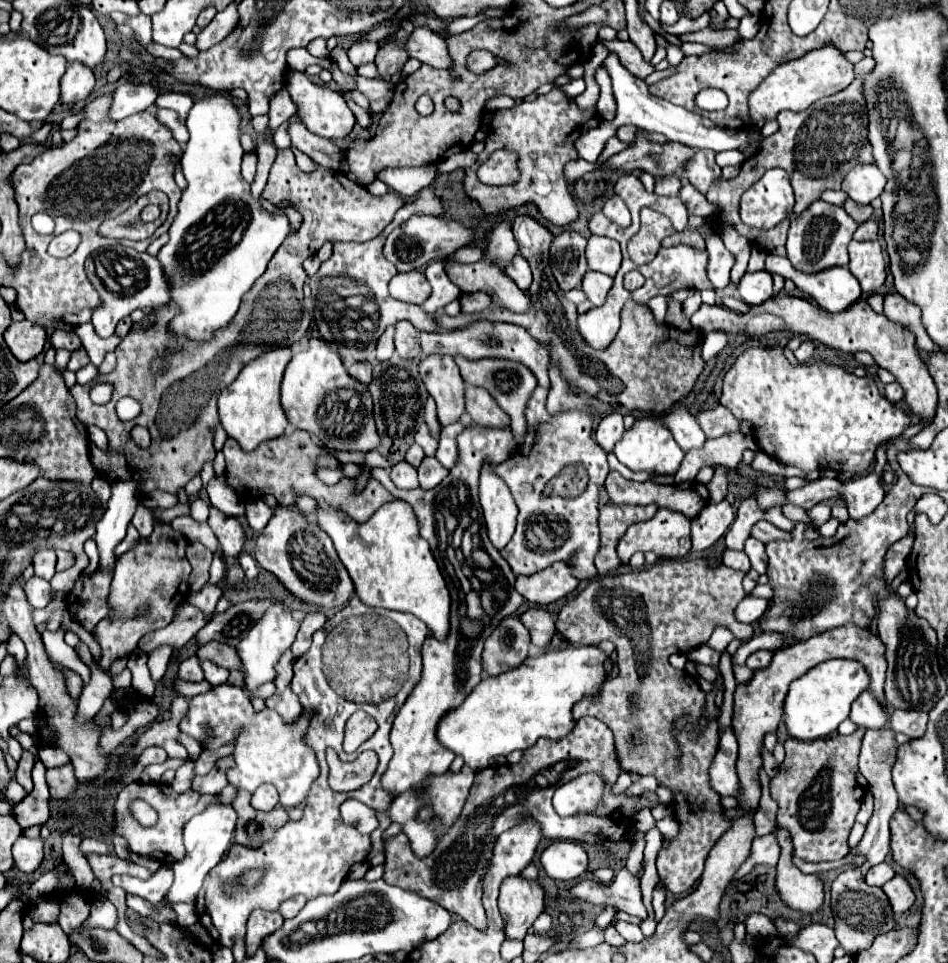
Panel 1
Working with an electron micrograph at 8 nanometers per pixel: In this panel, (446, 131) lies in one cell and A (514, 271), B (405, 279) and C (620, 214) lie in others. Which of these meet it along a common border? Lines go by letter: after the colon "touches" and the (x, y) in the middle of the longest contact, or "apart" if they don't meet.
A: apart
B: apart
C: apart

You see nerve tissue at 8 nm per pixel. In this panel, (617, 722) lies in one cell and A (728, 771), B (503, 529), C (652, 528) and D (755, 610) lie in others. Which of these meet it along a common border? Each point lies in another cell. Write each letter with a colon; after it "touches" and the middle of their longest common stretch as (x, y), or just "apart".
A: touches (710, 765)
B: apart
C: touches (674, 558)
D: touches (736, 619)

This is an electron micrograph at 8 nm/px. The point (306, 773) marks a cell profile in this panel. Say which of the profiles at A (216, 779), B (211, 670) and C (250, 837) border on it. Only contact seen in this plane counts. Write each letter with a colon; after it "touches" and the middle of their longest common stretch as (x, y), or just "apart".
A: touches (227, 768)
B: touches (220, 683)
C: touches (245, 790)

